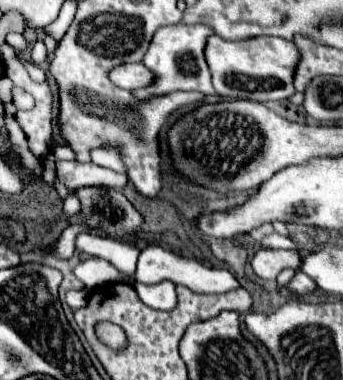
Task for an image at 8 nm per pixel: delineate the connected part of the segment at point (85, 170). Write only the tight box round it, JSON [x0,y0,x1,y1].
[55,162,127,190]

